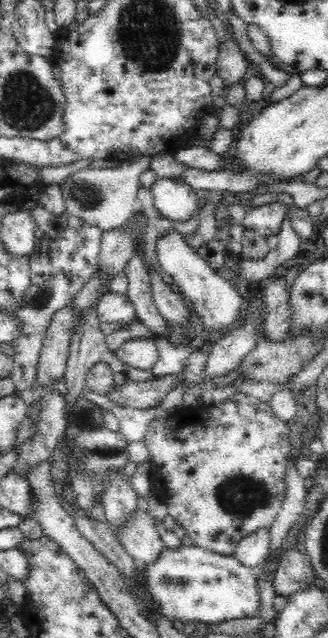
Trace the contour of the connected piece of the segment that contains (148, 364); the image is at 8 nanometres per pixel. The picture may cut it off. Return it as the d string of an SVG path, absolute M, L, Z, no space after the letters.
M138 337L128 340L115 352L115 357L125 366L151 371L159 357L155 338Z

